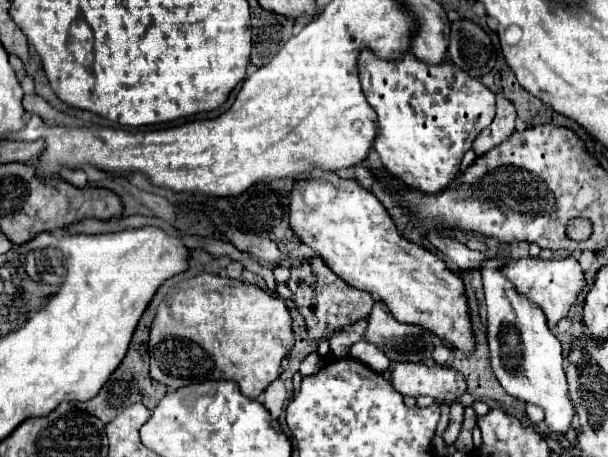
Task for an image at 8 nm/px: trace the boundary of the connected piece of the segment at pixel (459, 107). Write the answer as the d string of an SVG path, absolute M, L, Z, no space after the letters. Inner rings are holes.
M362 49L358 57L358 71L368 103L376 111L378 135L374 137L374 149L378 151L386 171L408 187L426 193L442 191L442 187L446 187L460 171L460 161L472 147L476 135L490 125L494 117L494 93L482 85L480 79L458 69L452 61L446 59L432 65L420 61L412 51L406 51L396 59L382 59L374 51Z

